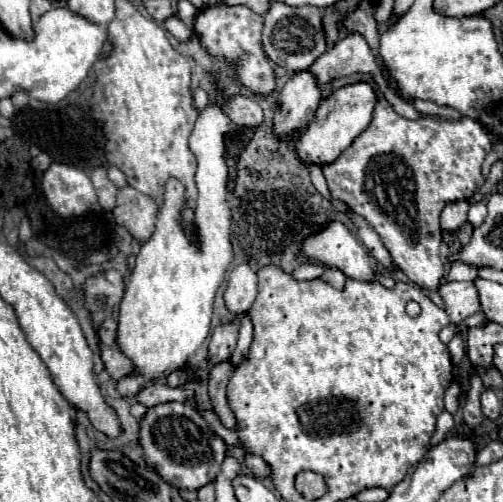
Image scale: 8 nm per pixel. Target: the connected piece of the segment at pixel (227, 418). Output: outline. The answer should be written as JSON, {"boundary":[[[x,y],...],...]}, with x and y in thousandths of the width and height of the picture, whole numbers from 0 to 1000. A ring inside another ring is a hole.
{"boundary":[[[435,723],[419,735],[416,743],[416,795],[423,807],[423,819],[431,823],[431,831],[439,835],[439,843],[455,855],[467,855],[467,827],[451,803],[451,787],[447,787],[447,771],[455,763],[463,747],[463,727],[451,723]]]}

